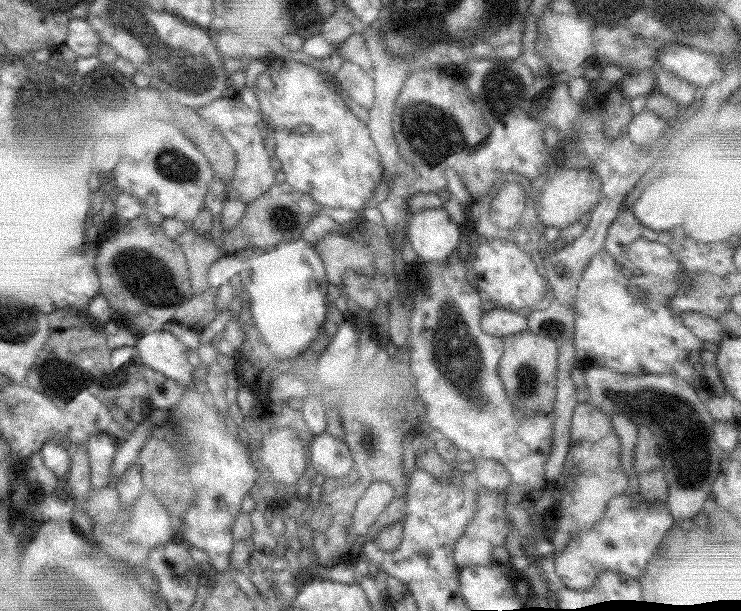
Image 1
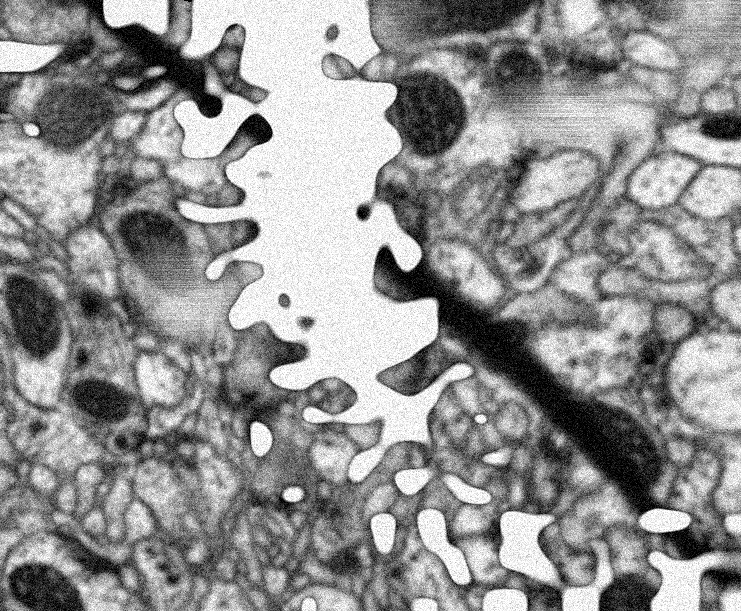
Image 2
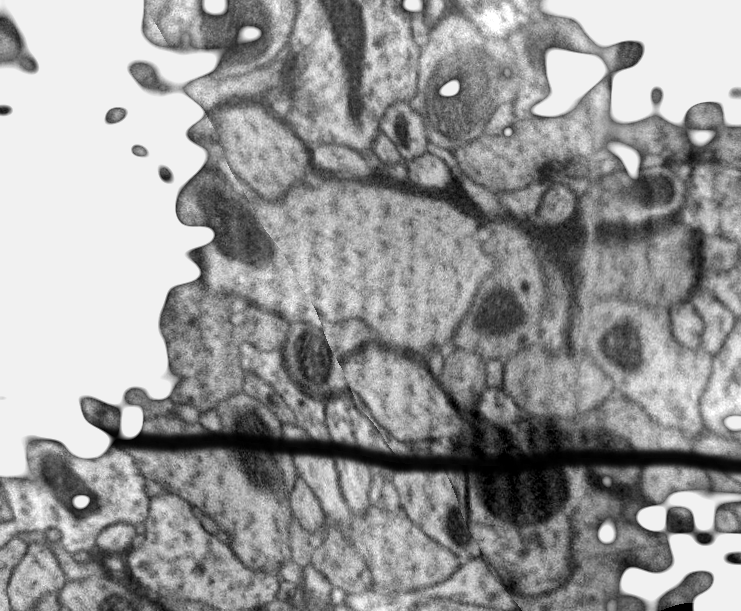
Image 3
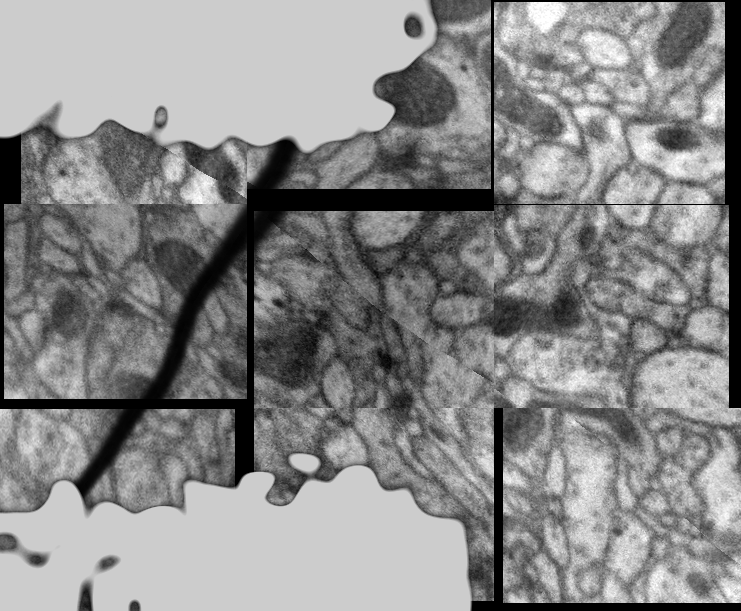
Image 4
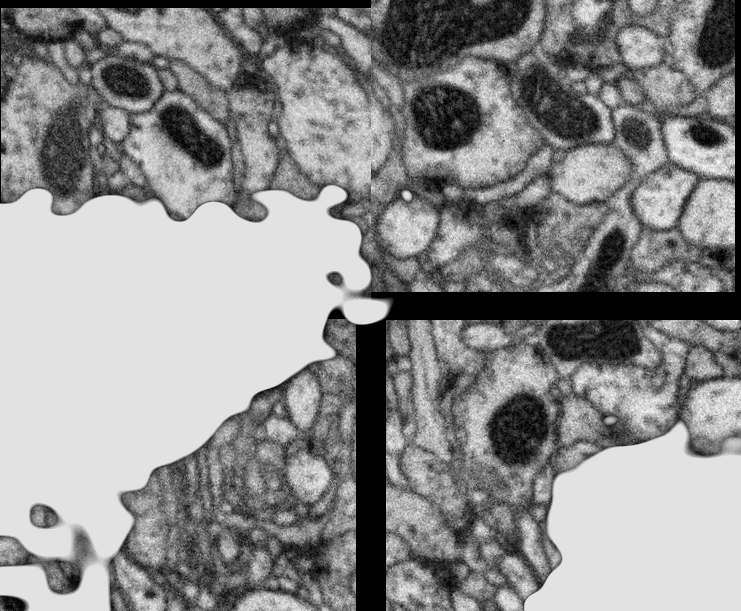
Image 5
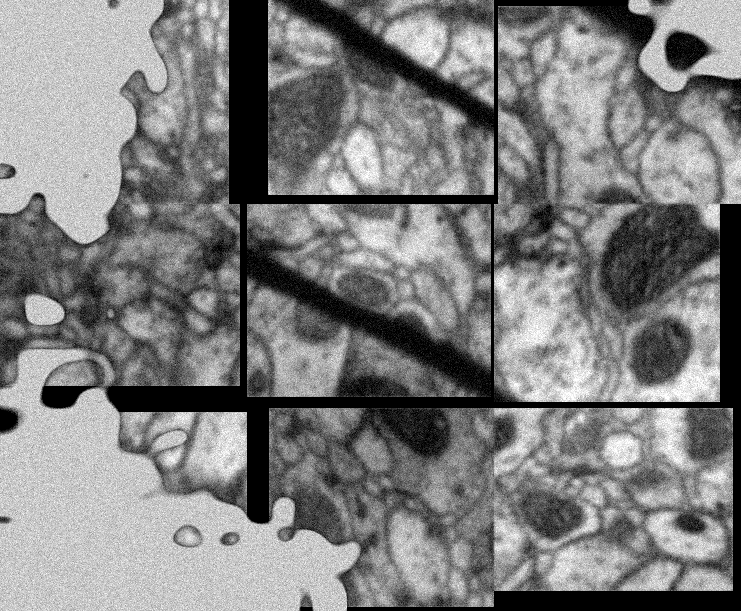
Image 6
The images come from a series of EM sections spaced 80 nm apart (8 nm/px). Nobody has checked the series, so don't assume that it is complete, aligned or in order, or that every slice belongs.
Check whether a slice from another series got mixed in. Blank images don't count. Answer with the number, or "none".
3

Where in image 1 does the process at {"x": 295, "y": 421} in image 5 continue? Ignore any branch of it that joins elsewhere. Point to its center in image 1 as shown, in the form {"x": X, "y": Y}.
{"x": 336, "y": 365}

